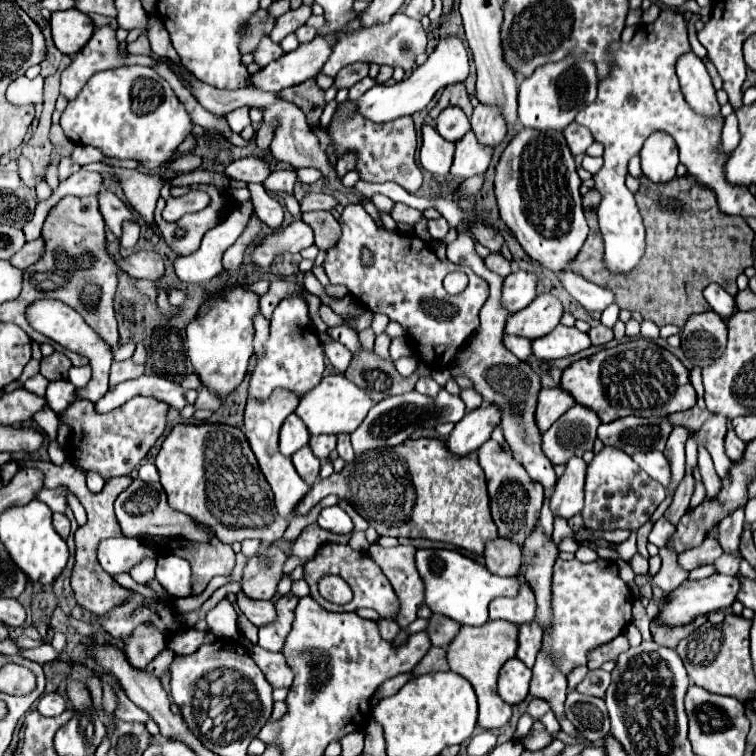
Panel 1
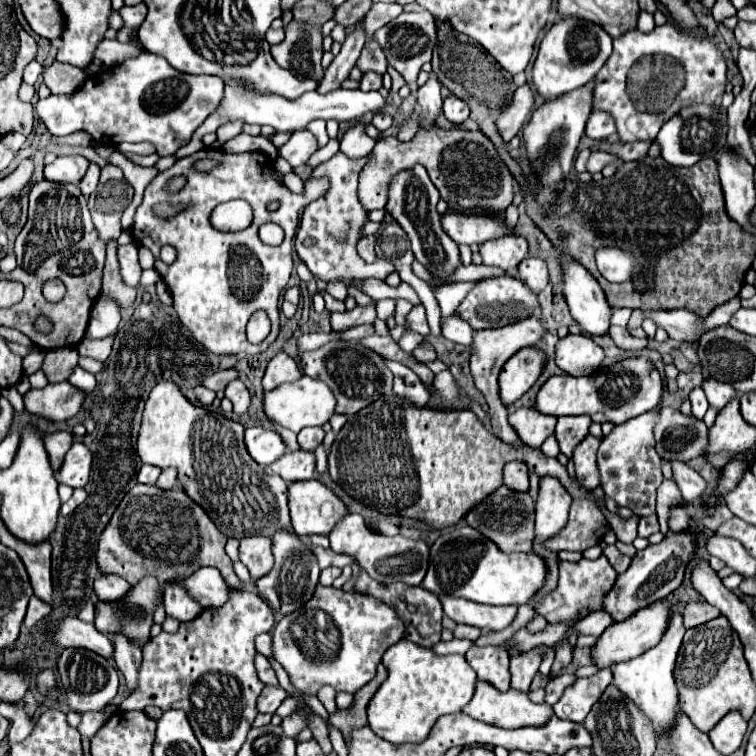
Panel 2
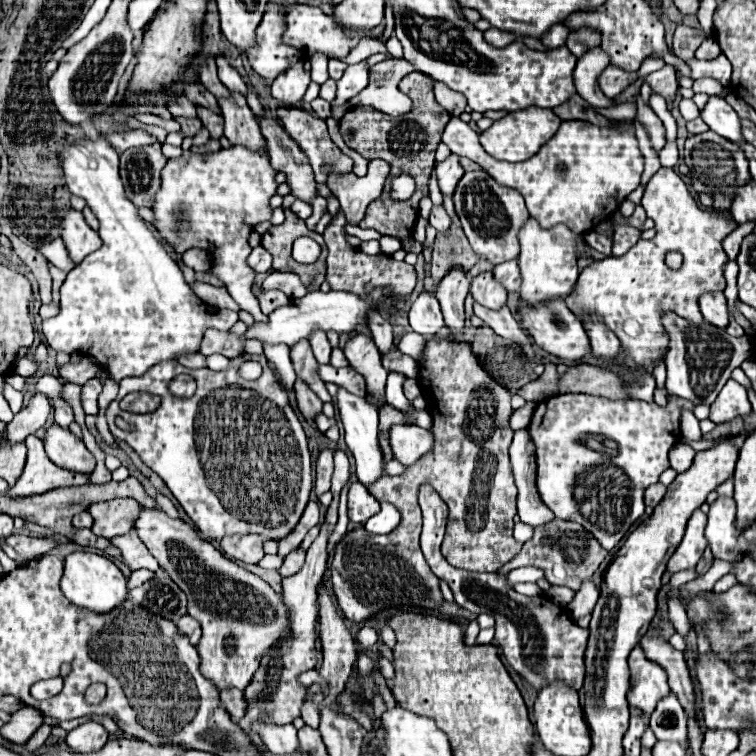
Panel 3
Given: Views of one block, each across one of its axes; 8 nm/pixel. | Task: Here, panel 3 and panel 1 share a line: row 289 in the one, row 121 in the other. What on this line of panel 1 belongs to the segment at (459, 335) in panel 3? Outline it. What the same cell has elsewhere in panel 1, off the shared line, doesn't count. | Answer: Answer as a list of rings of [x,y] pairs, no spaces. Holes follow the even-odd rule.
[[[450,106],[446,108],[438,118],[436,118],[438,126],[438,134],[450,142],[458,142],[468,130],[470,130],[470,120],[466,118],[466,114],[456,108],[456,106]]]

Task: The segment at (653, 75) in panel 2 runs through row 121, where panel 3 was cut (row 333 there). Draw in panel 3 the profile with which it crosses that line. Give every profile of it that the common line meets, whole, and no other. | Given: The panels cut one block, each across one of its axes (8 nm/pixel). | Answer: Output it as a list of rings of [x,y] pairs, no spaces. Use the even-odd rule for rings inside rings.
[[[634,122],[638,150],[644,156],[644,172],[640,186],[646,186],[642,208],[648,218],[656,222],[656,236],[652,240],[638,240],[624,256],[612,256],[592,262],[580,272],[576,290],[566,298],[568,308],[576,318],[600,318],[622,342],[628,356],[642,368],[656,368],[658,360],[666,358],[668,334],[662,326],[662,314],[674,312],[692,324],[704,322],[698,296],[710,290],[724,290],[724,262],[728,260],[722,250],[722,240],[738,226],[728,212],[700,210],[688,186],[672,168],[660,168],[658,152],[650,146],[644,128]],[[660,168],[660,170],[658,170]],[[658,170],[658,172],[656,172]],[[656,172],[656,174],[654,174]],[[668,252],[680,252],[684,262],[678,270],[670,270],[664,262]],[[646,362],[652,362],[646,364]]]

